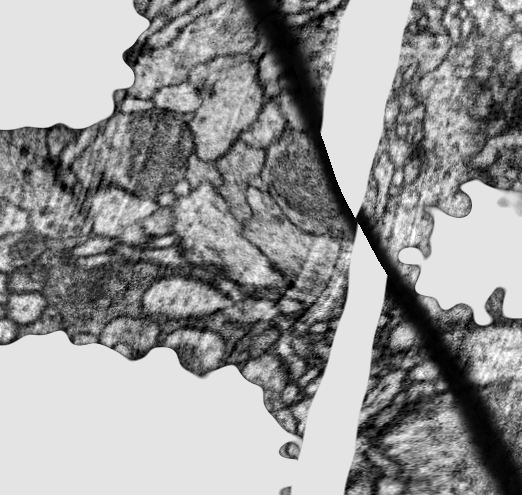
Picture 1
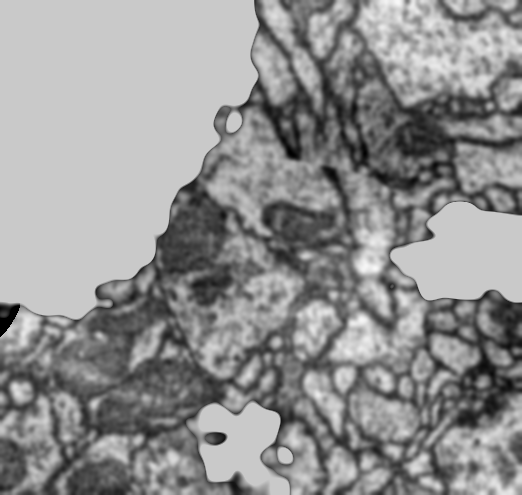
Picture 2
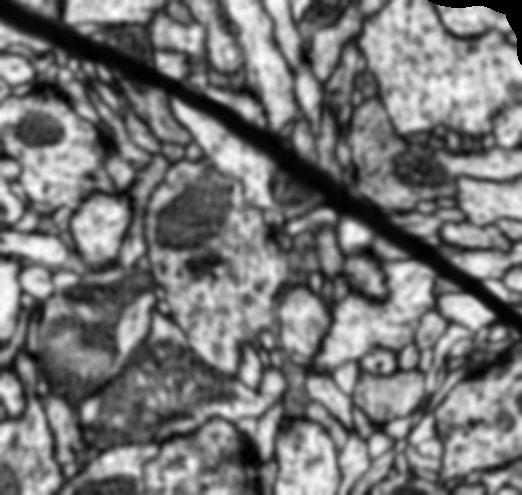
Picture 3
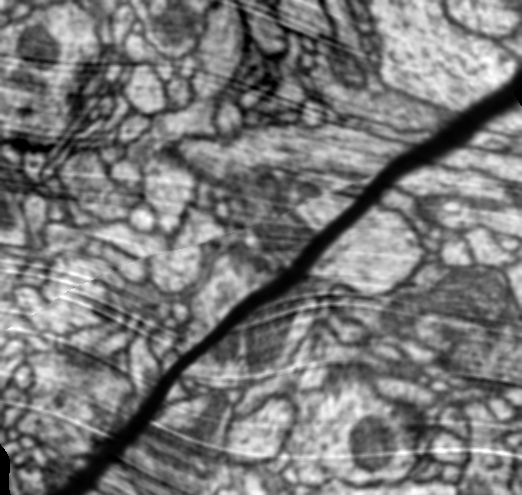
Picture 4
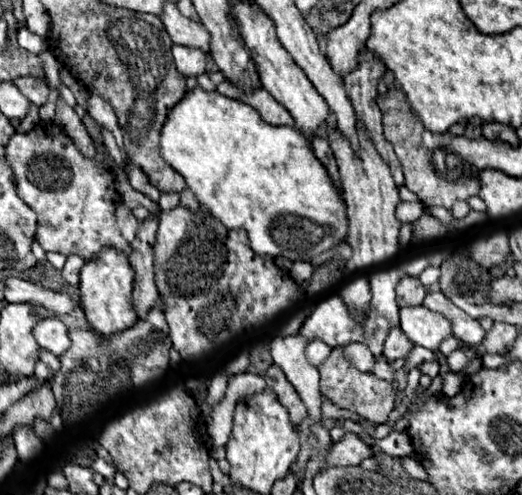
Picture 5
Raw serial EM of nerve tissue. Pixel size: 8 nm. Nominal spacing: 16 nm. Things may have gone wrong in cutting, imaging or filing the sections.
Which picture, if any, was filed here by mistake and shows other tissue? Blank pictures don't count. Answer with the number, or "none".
1

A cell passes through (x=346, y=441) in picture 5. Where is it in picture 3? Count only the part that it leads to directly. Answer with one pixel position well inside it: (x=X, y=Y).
(x=377, y=471)

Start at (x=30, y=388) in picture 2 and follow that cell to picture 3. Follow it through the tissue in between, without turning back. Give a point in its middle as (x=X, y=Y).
(x=13, y=395)

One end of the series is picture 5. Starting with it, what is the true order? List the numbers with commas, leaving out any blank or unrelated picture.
5, 4, 2, 3

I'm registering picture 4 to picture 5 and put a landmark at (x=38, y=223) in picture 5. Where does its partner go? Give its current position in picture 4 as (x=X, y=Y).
(x=326, y=478)

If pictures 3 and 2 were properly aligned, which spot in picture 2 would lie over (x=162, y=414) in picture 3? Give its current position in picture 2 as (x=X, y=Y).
(x=153, y=412)

